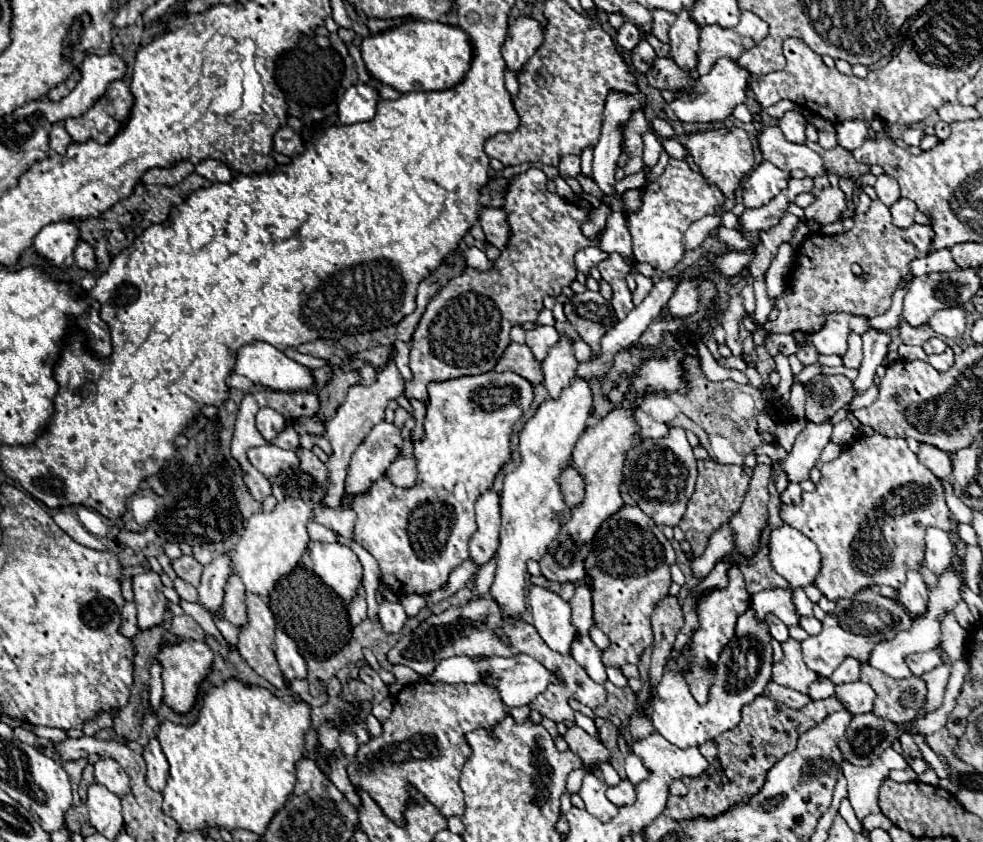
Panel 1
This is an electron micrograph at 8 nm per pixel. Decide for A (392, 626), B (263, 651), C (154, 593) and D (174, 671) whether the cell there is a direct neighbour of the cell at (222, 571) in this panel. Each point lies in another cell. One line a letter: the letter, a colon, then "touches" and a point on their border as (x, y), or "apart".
A: apart
B: apart
C: apart
D: apart

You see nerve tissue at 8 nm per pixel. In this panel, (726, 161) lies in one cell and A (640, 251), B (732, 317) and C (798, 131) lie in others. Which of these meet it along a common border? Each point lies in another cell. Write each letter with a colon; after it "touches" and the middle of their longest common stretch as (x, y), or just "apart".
A: touches (713, 185)
B: apart
C: apart

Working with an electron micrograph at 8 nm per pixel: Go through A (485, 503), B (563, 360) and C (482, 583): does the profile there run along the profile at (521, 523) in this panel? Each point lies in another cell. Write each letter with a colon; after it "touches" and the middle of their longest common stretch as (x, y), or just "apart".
A: touches (499, 526)
B: touches (563, 389)
C: touches (494, 575)

